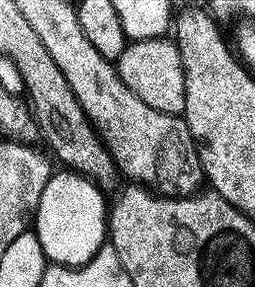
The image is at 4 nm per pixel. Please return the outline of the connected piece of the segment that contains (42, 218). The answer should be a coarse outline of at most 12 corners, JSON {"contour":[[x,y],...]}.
{"contour":[[52,174],[33,230],[48,264],[80,267],[108,238],[90,179]]}

